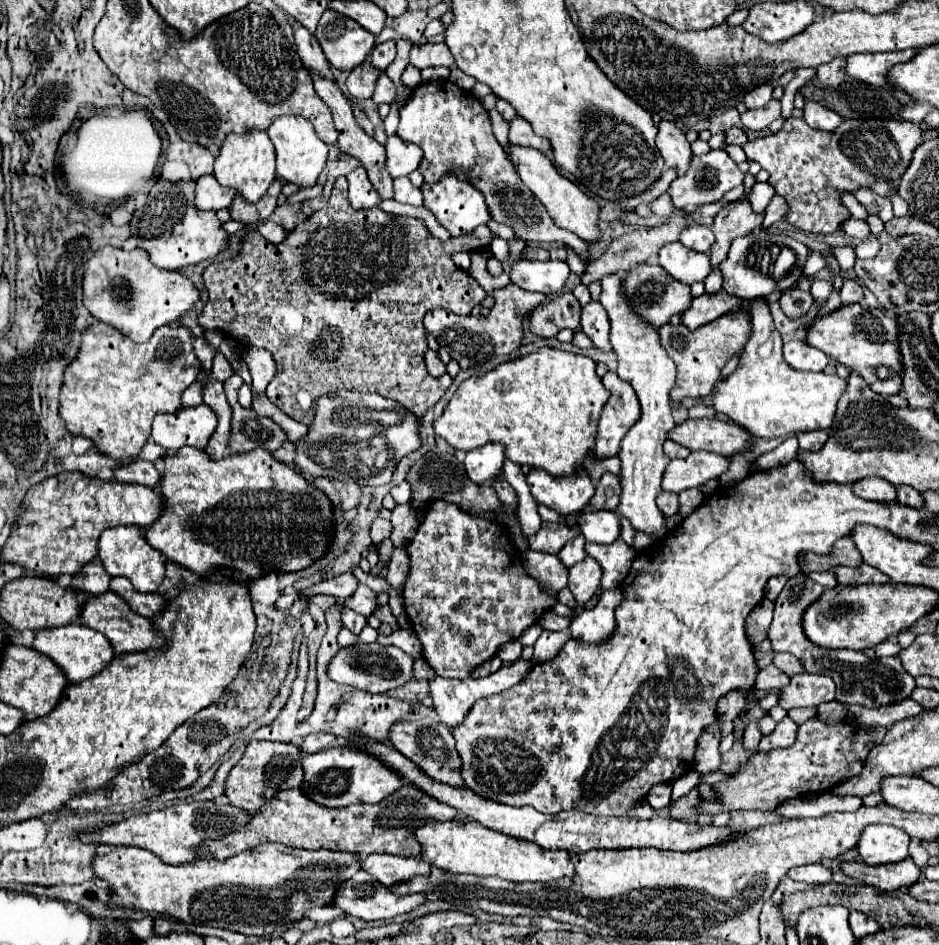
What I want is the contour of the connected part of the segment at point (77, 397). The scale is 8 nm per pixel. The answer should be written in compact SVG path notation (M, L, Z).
M94 321L84 333L76 359L64 371L64 383L60 389L60 419L74 437L86 437L94 443L94 449L116 461L136 459L142 445L150 437L150 425L156 413L172 413L180 409L182 391L196 381L200 363L192 349L192 335L184 327L160 327L154 331L148 343L130 343L100 321Z

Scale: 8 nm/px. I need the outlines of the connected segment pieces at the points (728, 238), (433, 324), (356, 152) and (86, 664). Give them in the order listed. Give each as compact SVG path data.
M750 201L726 203L712 223L712 231L716 235L716 243L712 245L712 251L710 251L712 267L718 267L726 259L730 243L736 237L744 237L754 229L758 229L762 225L762 219L764 215L756 213Z
M514 285L496 289L492 297L494 305L490 307L488 315L456 315L446 309L432 309L424 315L426 331L436 337L440 347L444 347L450 353L450 357L460 363L462 369L476 367L486 363L488 359L494 359L498 355L510 355L512 351L516 351L522 339L522 319L530 309L544 303L546 299L546 295L534 295Z
M310 71L310 77L312 77L312 83L314 83L314 89L318 93L318 97L328 105L332 117L334 117L334 125L336 125L336 131L338 131L338 149L344 153L344 155L350 155L350 157L356 157L362 167L366 169L368 173L368 179L370 183L374 185L374 189L378 191L380 199L394 199L394 187L392 187L392 177L388 175L388 171L384 169L384 159L386 159L386 153L384 153L384 147L372 139L370 135L366 135L366 131L356 123L354 119L354 111L352 111L352 105L350 101L346 99L346 95L342 93L342 89L338 87L338 83L334 83L332 79L326 79L322 75L316 75Z
M78 623L38 631L36 637L34 637L32 649L50 657L54 661L54 665L64 673L64 677L70 679L70 683L78 683L78 681L84 681L88 677L94 677L114 657L114 651L112 651L108 639L102 633L94 633L92 629L82 627Z

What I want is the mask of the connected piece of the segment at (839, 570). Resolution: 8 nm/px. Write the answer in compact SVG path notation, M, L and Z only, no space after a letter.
M862 563L858 567L832 567L830 573L836 575L836 581L840 587L846 585L860 585L860 583L890 583L890 577L880 573L878 569L870 567L868 563Z

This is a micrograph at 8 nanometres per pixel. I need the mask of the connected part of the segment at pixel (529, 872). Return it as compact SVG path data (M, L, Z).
M428 821L414 831L422 847L422 861L448 873L470 873L470 875L494 875L506 881L552 881L574 875L574 865L566 851L546 851L536 843L510 839L508 835L494 833L474 821Z

